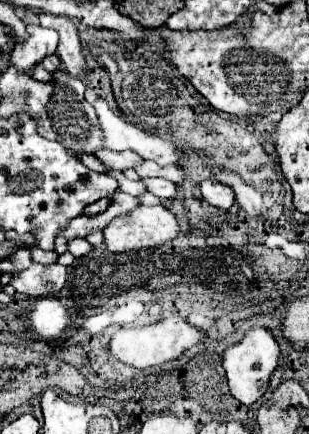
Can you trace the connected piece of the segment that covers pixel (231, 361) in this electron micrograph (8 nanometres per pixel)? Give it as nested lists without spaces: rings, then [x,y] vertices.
[[[257,326],[257,328],[249,330],[241,338],[239,344],[229,346],[223,356],[223,366],[227,370],[227,382],[229,382],[231,396],[245,406],[255,404],[269,388],[269,380],[277,368],[277,358],[279,358],[279,346],[267,328]]]

